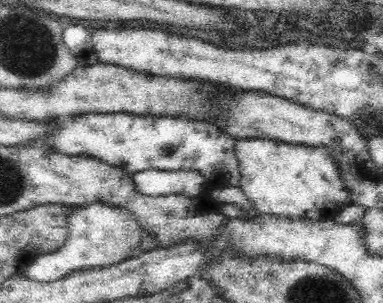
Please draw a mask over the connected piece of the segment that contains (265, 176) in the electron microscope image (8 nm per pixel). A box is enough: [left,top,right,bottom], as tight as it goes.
[234,137,352,220]

